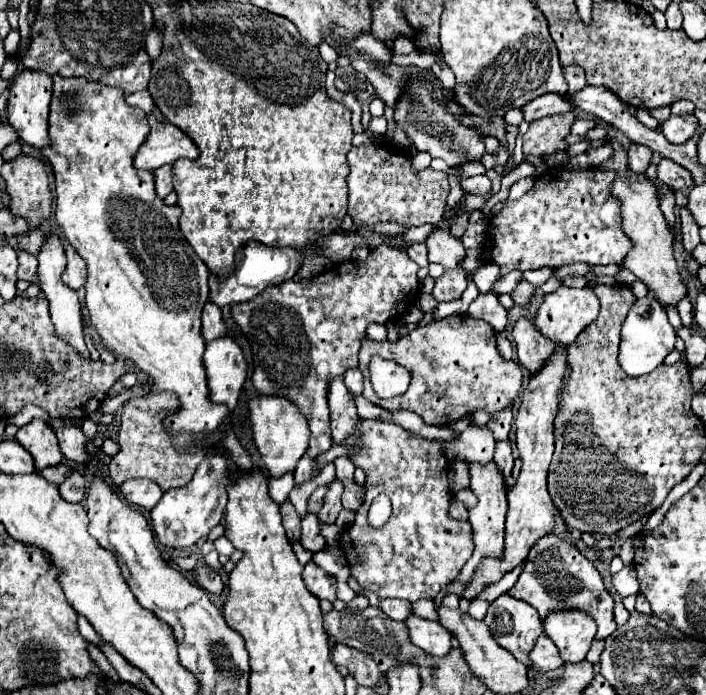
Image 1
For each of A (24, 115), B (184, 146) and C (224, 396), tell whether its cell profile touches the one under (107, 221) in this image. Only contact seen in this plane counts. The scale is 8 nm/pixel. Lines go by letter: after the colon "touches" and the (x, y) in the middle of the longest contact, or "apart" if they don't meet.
A: touches (48, 115)
B: touches (139, 147)
C: touches (207, 384)

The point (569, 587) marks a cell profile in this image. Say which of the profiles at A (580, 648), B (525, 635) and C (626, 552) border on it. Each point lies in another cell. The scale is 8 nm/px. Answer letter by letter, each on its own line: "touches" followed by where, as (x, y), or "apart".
A: touches (576, 610)
B: touches (527, 603)
C: apart

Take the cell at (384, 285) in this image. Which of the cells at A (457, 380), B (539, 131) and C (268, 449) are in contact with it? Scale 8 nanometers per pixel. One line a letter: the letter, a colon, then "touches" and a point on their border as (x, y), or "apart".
A: touches (359, 350)
B: apart
C: touches (304, 418)

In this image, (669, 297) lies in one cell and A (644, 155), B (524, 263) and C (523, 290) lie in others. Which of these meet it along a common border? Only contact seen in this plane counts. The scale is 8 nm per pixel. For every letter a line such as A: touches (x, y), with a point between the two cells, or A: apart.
A: touches (627, 159)
B: touches (619, 210)
C: apart

